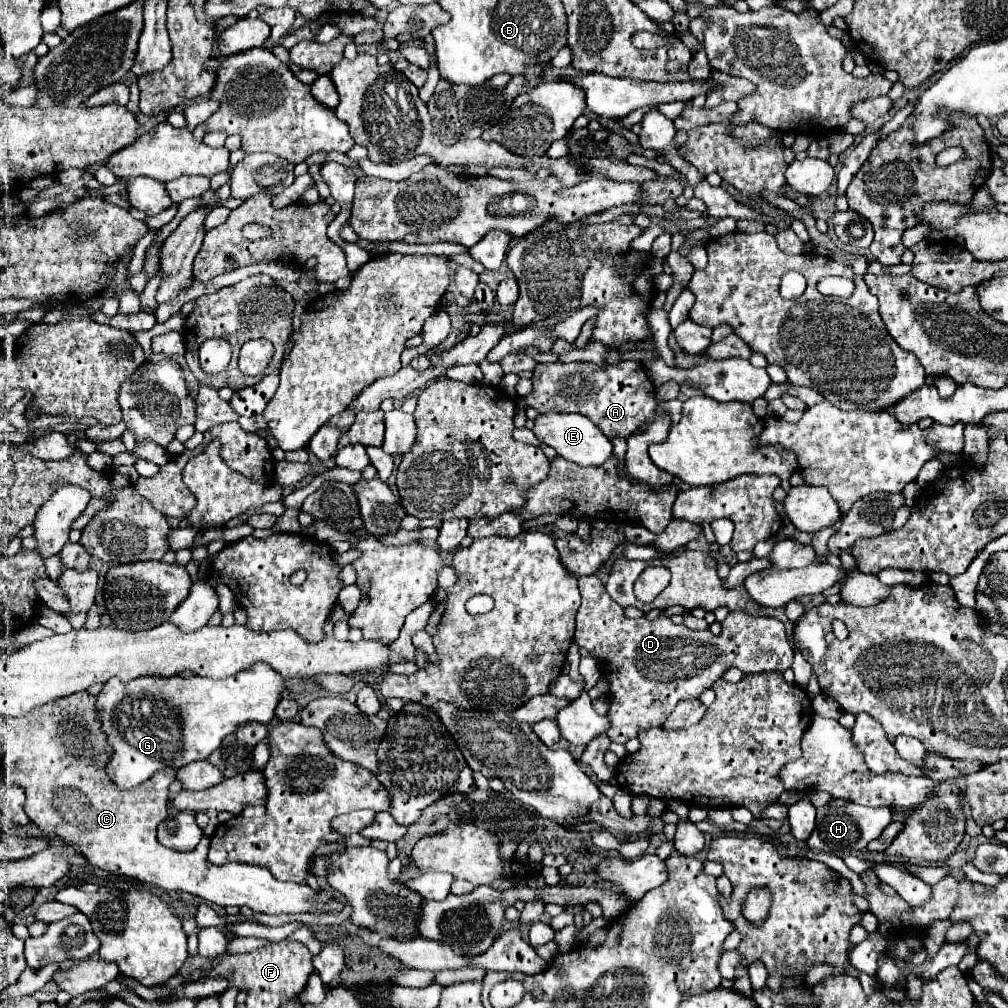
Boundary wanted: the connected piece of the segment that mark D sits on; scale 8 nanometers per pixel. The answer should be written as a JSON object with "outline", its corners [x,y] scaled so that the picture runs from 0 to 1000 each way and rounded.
{"outline":[[[591,570],[575,572],[575,590],[577,600],[571,610],[571,638],[579,642],[595,660],[605,676],[603,686],[603,713],[605,723],[601,729],[609,737],[621,737],[623,733],[629,733],[635,723],[655,721],[663,709],[669,705],[673,695],[681,693],[692,693],[698,684],[706,682],[710,674],[716,672],[716,668],[724,662],[732,662],[736,668],[758,668],[758,666],[774,666],[778,668],[786,660],[786,640],[782,638],[778,618],[768,612],[750,612],[738,606],[726,606],[716,618],[716,628],[710,632],[700,626],[687,626],[679,620],[669,620],[665,612],[653,612],[649,616],[643,614],[623,614],[619,612],[619,606],[613,598],[605,594],[605,590],[599,584],[599,578]]]}

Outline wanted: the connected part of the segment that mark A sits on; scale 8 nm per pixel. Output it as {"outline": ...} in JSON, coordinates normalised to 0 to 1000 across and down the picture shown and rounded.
{"outline":[[[577,358],[532,362],[528,390],[524,390],[520,398],[534,410],[577,410],[589,418],[603,436],[625,434],[639,418],[649,414],[651,406],[649,382],[633,358],[617,358],[613,362],[589,362]]]}

